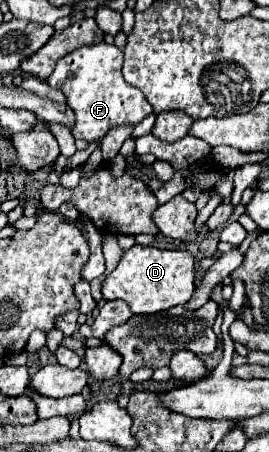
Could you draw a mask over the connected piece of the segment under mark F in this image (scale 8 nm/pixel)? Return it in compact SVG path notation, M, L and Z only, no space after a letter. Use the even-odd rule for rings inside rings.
M105 41L77 47L57 61L55 71L45 83L53 89L59 89L65 95L67 105L73 109L75 125L71 131L75 139L85 139L89 143L101 141L111 129L119 125L137 125L153 113L143 93L125 83L121 77L121 67L123 51Z

